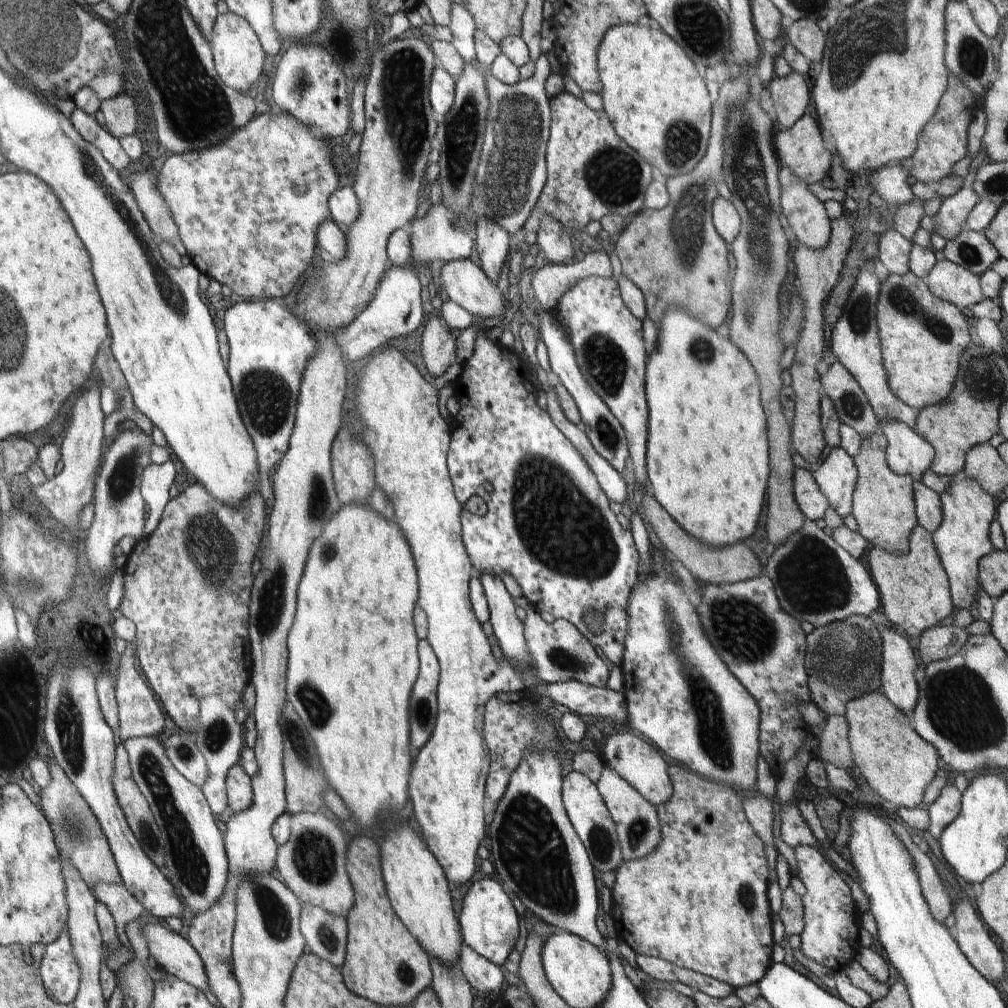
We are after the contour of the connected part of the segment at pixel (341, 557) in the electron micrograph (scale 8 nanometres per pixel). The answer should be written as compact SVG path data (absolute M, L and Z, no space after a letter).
M347 504L341 506L335 516L323 526L321 536L309 546L307 560L303 566L303 574L297 586L297 608L295 608L295 618L293 626L287 632L287 650L289 650L289 660L287 660L287 678L285 678L285 694L287 702L291 708L297 712L301 718L305 732L311 736L321 770L325 774L327 784L339 794L339 798L345 802L347 810L353 814L355 822L361 826L373 826L377 822L377 816L387 814L387 816L397 816L399 810L403 808L403 802L407 800L407 776L411 768L409 760L409 742L407 742L407 702L409 702L409 692L411 686L415 684L419 676L419 654L415 652L415 644L419 638L413 634L413 622L411 622L411 610L417 606L419 598L419 582L417 582L417 570L415 570L415 560L411 556L411 548L401 534L401 528L379 516L373 508L367 504Z

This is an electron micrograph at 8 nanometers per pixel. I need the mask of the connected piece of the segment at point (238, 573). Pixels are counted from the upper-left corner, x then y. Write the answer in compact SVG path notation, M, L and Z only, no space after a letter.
M201 484L185 486L175 500L165 504L157 528L149 534L149 538L137 540L133 552L127 556L127 562L121 568L123 596L115 614L125 616L135 624L137 662L141 664L151 692L161 702L163 712L171 718L181 734L193 736L197 730L201 700L207 696L219 696L231 710L235 710L235 704L243 698L243 688L251 680L253 660L249 644L249 600L253 576L249 568L253 554L265 542L261 540L265 538L265 524L265 502L259 490L255 490L245 502L227 508L211 498Z

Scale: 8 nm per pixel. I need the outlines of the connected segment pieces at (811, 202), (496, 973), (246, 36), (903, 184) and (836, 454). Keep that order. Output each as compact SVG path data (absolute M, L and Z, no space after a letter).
M793 176L789 186L781 188L779 200L783 216L787 218L799 244L811 250L823 250L831 238L831 224L825 204L819 202L807 190L807 184L797 176Z
M463 944L461 952L459 952L459 968L461 968L461 974L467 980L467 984L485 994L499 990L503 984L501 968L497 964L485 960L483 956L479 956L467 944Z
M231 12L219 14L213 24L209 46L211 46L211 54L213 54L215 72L225 86L229 86L241 94L259 86L259 80L263 80L259 74L261 74L263 60L265 60L265 52L257 40L253 28L247 24L245 18L231 14Z
M885 166L881 170L875 170L873 174L869 174L867 182L871 184L873 190L877 190L877 194L887 202L897 206L909 204L915 200L915 196L911 194L911 178L909 172L903 166Z
M841 446L833 448L811 476L825 494L829 508L833 508L841 518L853 512L853 492L859 474L853 458Z

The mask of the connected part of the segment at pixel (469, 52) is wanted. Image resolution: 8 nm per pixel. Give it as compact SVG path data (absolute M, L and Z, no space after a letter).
M453 4L451 6L451 24L447 26L453 34L453 48L457 50L457 54L463 58L465 64L477 62L475 60L475 44L473 44L473 32L475 32L475 22L471 18L471 14L461 6L461 4Z

